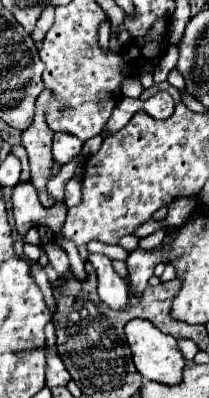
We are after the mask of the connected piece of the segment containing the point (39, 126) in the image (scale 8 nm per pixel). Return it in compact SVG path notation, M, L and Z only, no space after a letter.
M43 90L41 96L37 98L35 104L35 120L33 124L21 134L21 142L29 154L29 166L31 166L31 184L37 188L39 200L45 208L51 208L55 200L47 192L47 182L51 178L51 166L53 166L53 156L51 156L51 142L53 142L53 132L49 130L43 110L47 104L53 102L51 90Z

